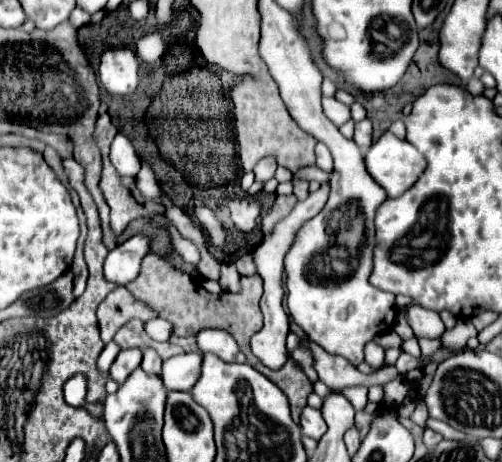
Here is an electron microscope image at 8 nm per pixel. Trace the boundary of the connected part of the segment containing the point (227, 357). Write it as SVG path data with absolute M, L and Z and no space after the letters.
M203 329L197 333L197 345L201 353L215 353L219 359L227 363L245 363L245 355L241 353L235 339L223 329Z

